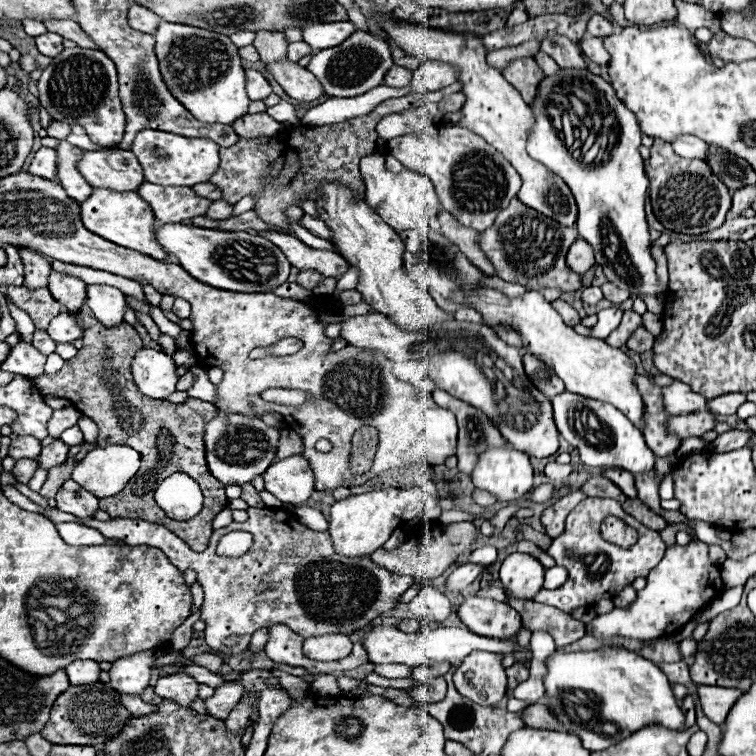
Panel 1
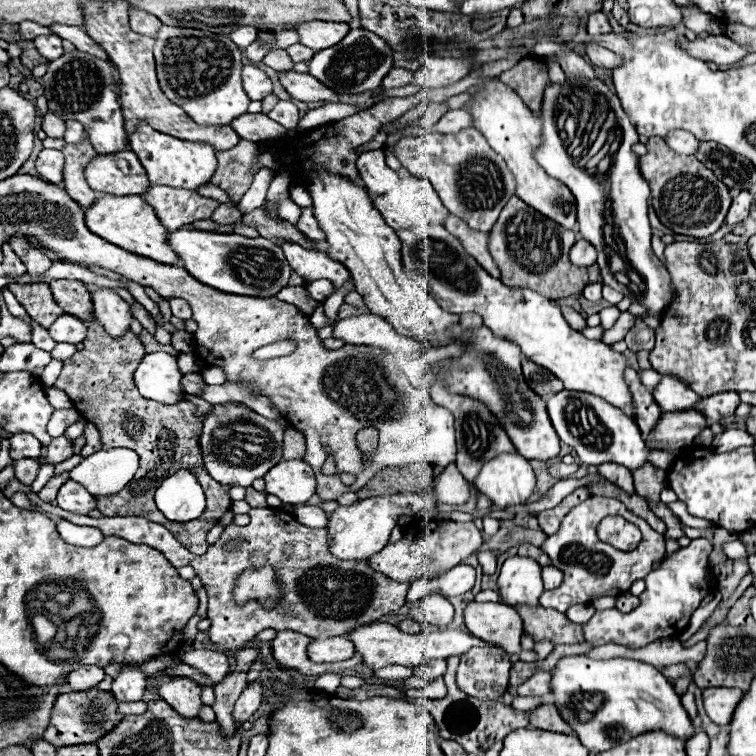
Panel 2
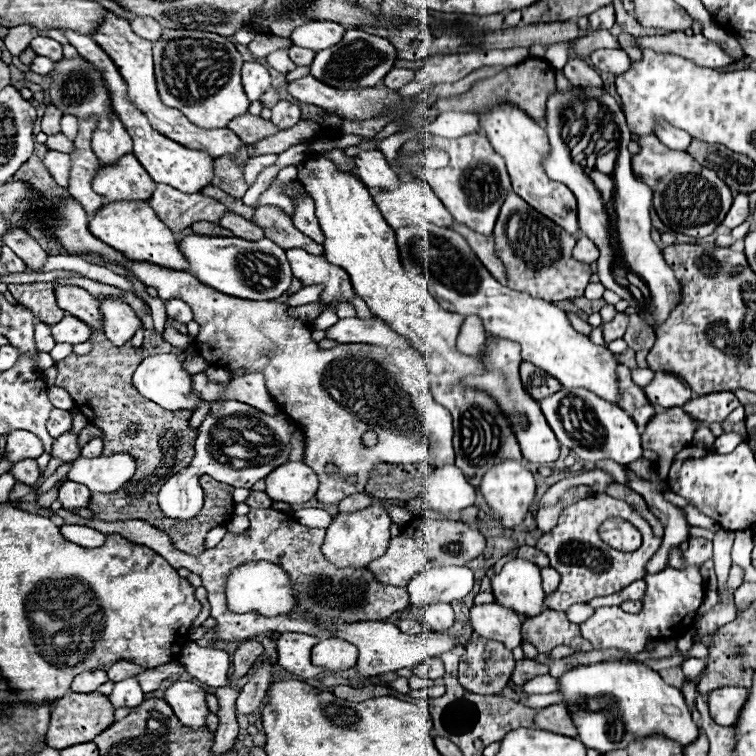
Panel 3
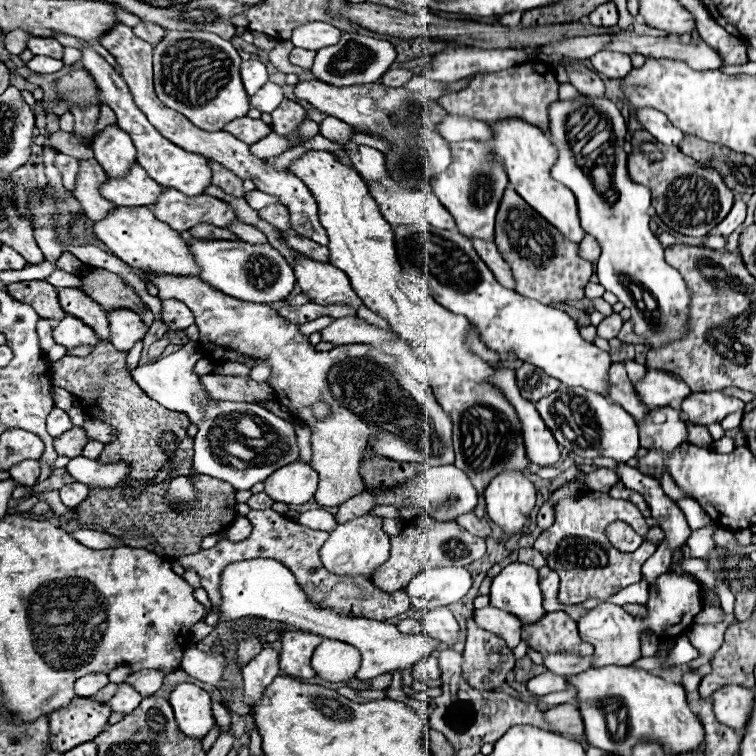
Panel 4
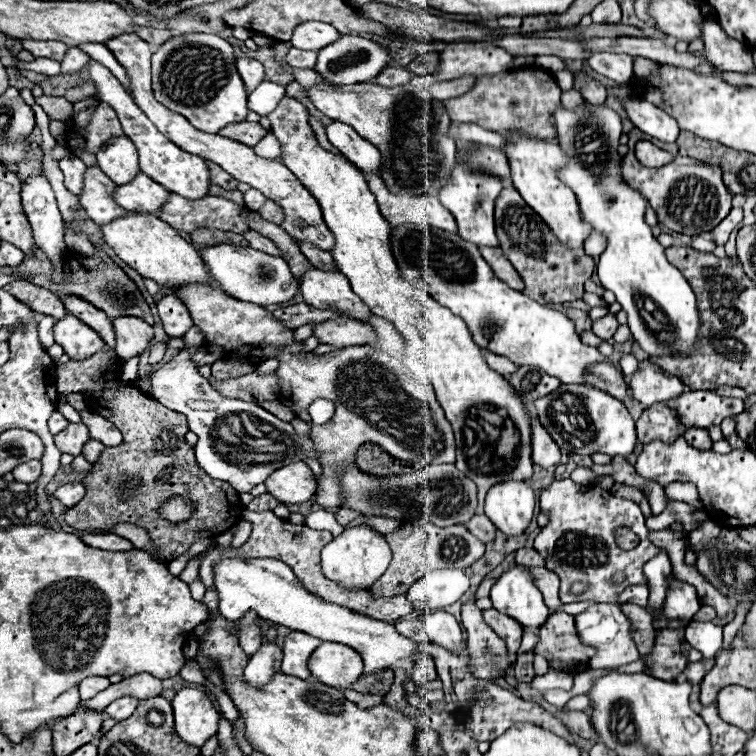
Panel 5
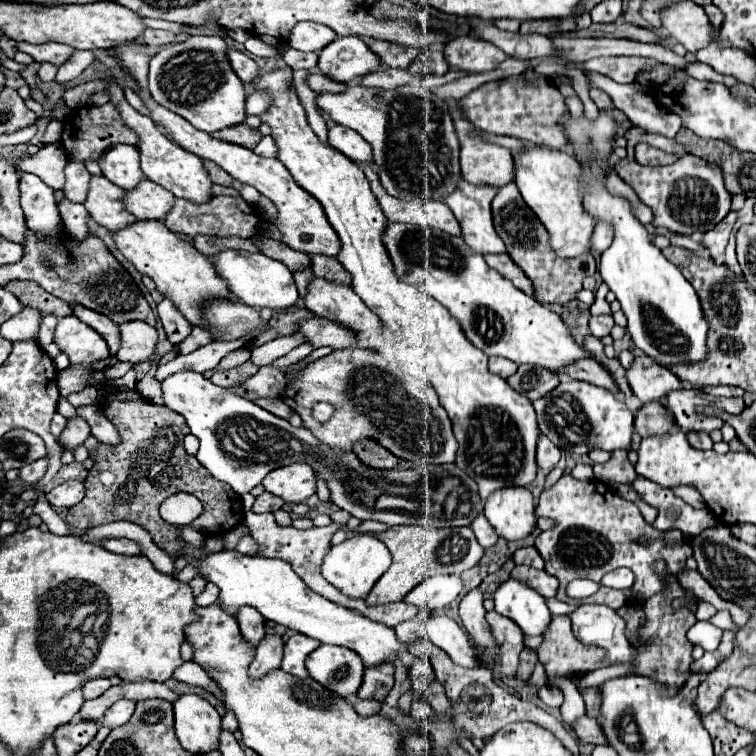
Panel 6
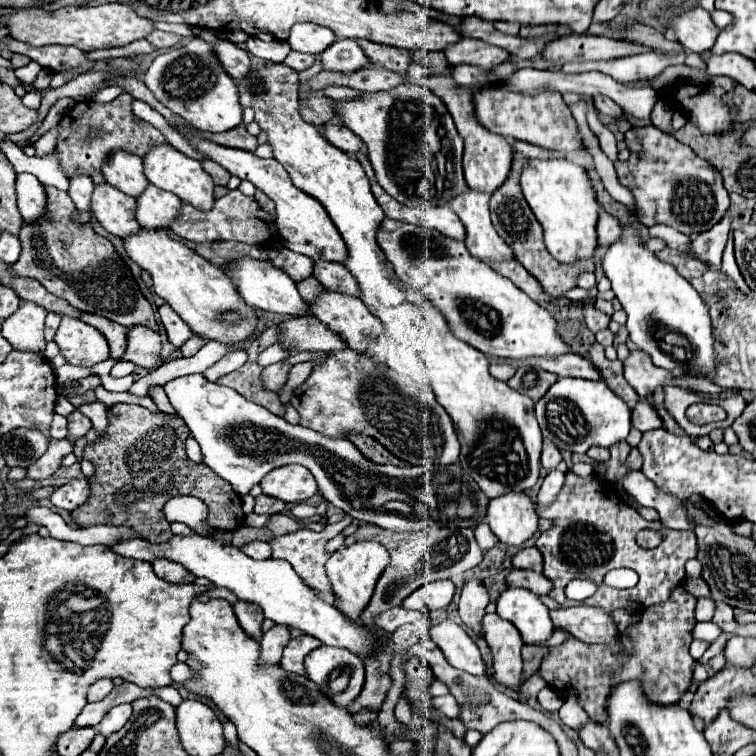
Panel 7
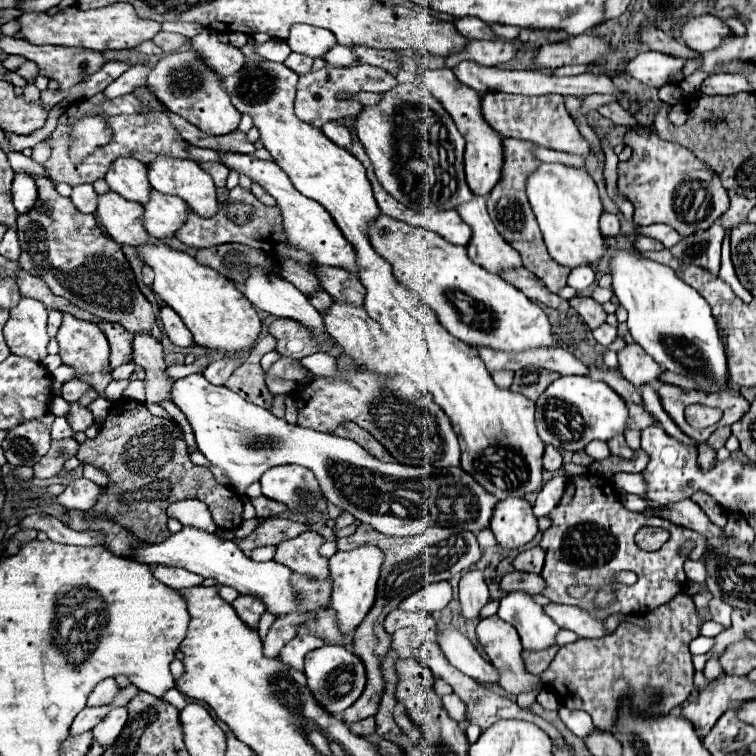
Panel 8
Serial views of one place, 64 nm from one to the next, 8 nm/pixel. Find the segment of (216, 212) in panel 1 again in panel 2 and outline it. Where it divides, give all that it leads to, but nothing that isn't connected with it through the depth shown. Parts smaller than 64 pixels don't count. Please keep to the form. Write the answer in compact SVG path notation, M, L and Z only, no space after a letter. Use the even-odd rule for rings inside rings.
M218 204L218 208L212 212L210 220L218 220L218 224L234 224L234 222L240 222L242 214L238 212L238 208L230 206L230 204Z

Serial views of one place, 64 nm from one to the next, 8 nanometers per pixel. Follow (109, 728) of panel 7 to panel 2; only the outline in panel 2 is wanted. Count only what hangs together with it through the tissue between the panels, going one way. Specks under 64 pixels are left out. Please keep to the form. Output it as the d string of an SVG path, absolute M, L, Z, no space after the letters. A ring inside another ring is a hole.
M130 662L124 664L118 676L112 682L112 692L118 702L136 702L142 700L146 692L146 674L140 670L142 664Z

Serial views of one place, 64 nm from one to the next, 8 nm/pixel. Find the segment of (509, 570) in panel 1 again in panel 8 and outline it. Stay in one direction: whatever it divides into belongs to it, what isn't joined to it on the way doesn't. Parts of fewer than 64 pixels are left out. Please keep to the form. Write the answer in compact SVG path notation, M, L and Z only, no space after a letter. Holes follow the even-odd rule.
M508 592L500 598L498 616L516 626L526 650L544 650L552 646L560 630L550 616L544 614L544 608L526 592Z

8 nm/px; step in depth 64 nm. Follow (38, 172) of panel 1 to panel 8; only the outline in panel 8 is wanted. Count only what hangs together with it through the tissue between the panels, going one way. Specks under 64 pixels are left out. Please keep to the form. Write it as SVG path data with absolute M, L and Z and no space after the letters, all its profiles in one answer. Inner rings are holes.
M78 184L78 186L72 188L72 196L70 198L72 198L74 206L80 212L94 214L94 196L96 196L96 192L94 192L92 184Z

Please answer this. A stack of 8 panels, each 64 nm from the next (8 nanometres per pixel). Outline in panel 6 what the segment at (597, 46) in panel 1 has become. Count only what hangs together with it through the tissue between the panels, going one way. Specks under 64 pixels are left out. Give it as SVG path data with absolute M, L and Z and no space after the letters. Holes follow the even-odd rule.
M598 56L592 58L588 62L584 62L584 70L590 72L598 72L604 74L608 78L612 78L614 82L620 84L630 84L636 80L636 74L646 68L652 66L656 60L650 58L638 58L638 56Z

